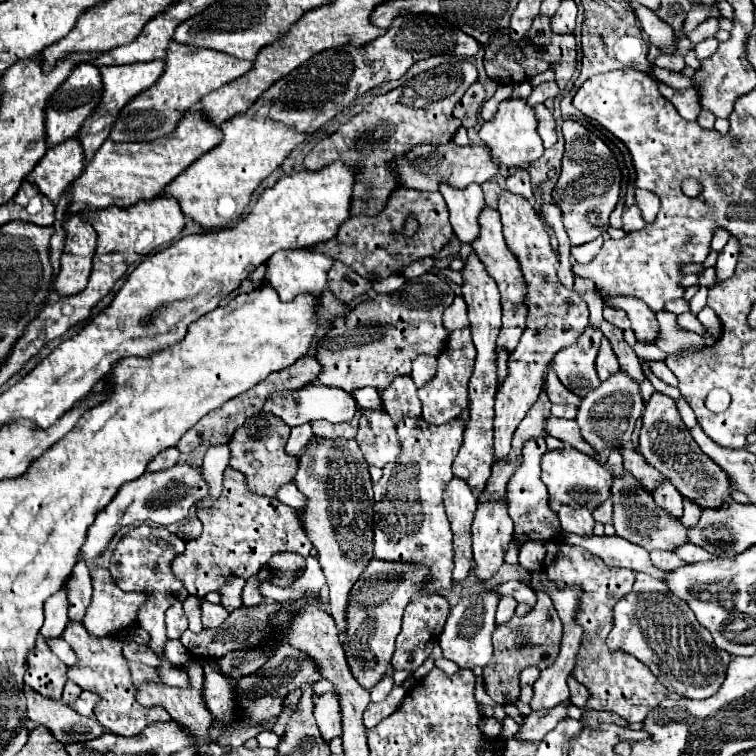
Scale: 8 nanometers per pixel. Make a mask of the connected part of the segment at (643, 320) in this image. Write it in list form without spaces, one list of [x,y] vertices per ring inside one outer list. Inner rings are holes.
[[[616,296],[607,298],[604,304],[626,310],[638,342],[656,342],[658,340],[658,336],[660,336],[658,322],[654,318],[654,312],[648,310],[648,306],[644,306],[644,302],[638,302],[635,297]]]

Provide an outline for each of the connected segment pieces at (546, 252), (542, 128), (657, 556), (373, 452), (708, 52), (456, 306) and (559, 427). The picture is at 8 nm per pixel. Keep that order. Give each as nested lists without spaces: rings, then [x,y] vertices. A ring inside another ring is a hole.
[[[502,192],[498,202],[498,212],[502,216],[506,246],[516,256],[524,276],[526,284],[524,304],[528,306],[528,320],[518,346],[508,356],[508,374],[496,392],[496,404],[494,404],[496,460],[508,456],[512,434],[516,426],[522,422],[522,418],[528,414],[532,404],[536,402],[544,386],[546,368],[552,362],[554,354],[566,346],[572,346],[578,340],[578,336],[588,328],[588,306],[578,294],[560,286],[560,280],[556,276],[558,256],[552,250],[548,228],[538,218],[532,204],[526,198],[520,198],[518,194]]]
[[[536,104],[536,118],[538,118],[538,134],[544,140],[544,146],[550,148],[556,144],[556,130],[554,130],[554,116],[544,104]]]
[[[652,552],[652,554],[650,554],[650,560],[652,560],[654,566],[658,566],[658,568],[662,568],[662,570],[676,570],[676,568],[680,568],[680,566],[686,564],[684,560],[680,560],[680,558],[678,558],[676,554],[672,554],[672,552]]]
[[[384,408],[362,410],[356,440],[370,466],[384,468],[384,464],[396,460],[396,454],[400,452],[394,422]]]
[[[710,36],[710,38],[706,38],[704,42],[696,44],[696,46],[694,46],[694,50],[696,50],[696,58],[702,60],[702,58],[712,56],[712,54],[718,50],[718,44],[720,44],[720,42],[718,42],[714,36]]]
[[[456,296],[454,302],[444,310],[444,328],[448,330],[448,334],[452,334],[454,330],[460,330],[466,326],[468,326],[468,318],[466,318],[464,298]]]
[[[548,416],[546,428],[544,428],[544,432],[546,432],[548,436],[554,436],[554,438],[570,444],[572,448],[576,448],[576,450],[580,450],[580,452],[584,452],[584,454],[588,454],[588,456],[592,456],[592,458],[596,456],[596,460],[600,460],[600,456],[598,456],[596,450],[592,450],[586,442],[580,442],[580,432],[578,432],[578,430],[580,430],[580,428],[576,426],[574,420],[558,420],[558,418],[554,418],[554,416]]]

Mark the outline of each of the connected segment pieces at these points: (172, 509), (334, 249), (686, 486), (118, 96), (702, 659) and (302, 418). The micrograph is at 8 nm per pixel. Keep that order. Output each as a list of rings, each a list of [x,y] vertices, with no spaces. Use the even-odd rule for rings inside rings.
[[[176,464],[176,466],[160,470],[160,472],[144,472],[134,482],[122,484],[116,498],[96,516],[96,522],[88,528],[86,542],[80,548],[80,558],[92,560],[92,558],[100,556],[106,550],[108,542],[114,538],[114,534],[128,524],[152,520],[154,524],[168,526],[168,524],[176,524],[176,522],[184,520],[188,516],[190,508],[196,506],[196,502],[200,502],[202,498],[206,498],[208,492],[210,490],[208,490],[206,480],[202,478],[202,470],[188,466],[188,464]]]
[[[402,186],[400,190],[394,190],[384,206],[384,210],[378,216],[352,216],[344,226],[340,226],[340,234],[336,240],[326,242],[324,246],[314,246],[312,252],[322,252],[332,256],[334,260],[340,260],[342,264],[350,266],[356,274],[378,280],[388,278],[394,274],[402,274],[404,268],[414,260],[420,258],[434,258],[452,238],[452,226],[448,222],[448,208],[444,206],[444,198],[440,192],[420,192]],[[408,218],[414,218],[418,222],[418,230],[412,238],[406,238],[402,234],[404,222]]]
[[[654,392],[652,398],[648,400],[646,408],[644,408],[644,416],[642,416],[642,428],[640,428],[640,436],[638,436],[638,446],[636,452],[642,454],[646,458],[646,462],[650,466],[654,466],[658,472],[662,472],[674,486],[676,490],[690,502],[696,502],[700,506],[700,510],[704,508],[716,508],[720,504],[724,504],[730,496],[734,501],[742,504],[751,503],[749,498],[742,492],[733,491],[730,486],[730,478],[728,474],[716,466],[712,462],[712,458],[708,458],[698,446],[696,442],[690,438],[688,428],[684,426],[684,422],[680,420],[680,414],[676,410],[676,404],[672,398]]]
[[[152,60],[152,62],[144,62],[144,64],[142,62],[140,64],[124,64],[124,66],[102,66],[100,68],[100,74],[102,74],[102,80],[104,80],[102,100],[100,100],[96,112],[92,114],[92,118],[88,118],[88,122],[84,124],[84,128],[78,134],[88,162],[92,160],[92,156],[96,154],[96,150],[102,146],[102,142],[108,140],[110,130],[112,130],[112,126],[114,126],[120,110],[132,98],[136,98],[140,92],[148,90],[164,74],[164,60]]]
[[[636,574],[634,590],[614,606],[614,626],[606,638],[612,652],[620,650],[644,666],[672,692],[682,698],[708,698],[718,692],[726,678],[726,668],[732,656],[714,646],[712,634],[700,626],[688,610],[688,604],[670,594],[666,584],[646,574]]]
[[[312,382],[312,384],[308,384],[300,390],[292,390],[292,392],[274,392],[268,396],[268,400],[264,404],[264,412],[284,418],[284,422],[288,426],[302,426],[302,424],[310,424],[314,420],[328,420],[332,424],[348,422],[354,418],[356,410],[358,410],[358,402],[352,394],[344,392],[342,388],[324,386],[320,382]]]

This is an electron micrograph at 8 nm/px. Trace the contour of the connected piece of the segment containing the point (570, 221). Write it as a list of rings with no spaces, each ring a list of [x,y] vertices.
[[[566,118],[562,124],[562,132],[566,138],[566,152],[562,158],[562,174],[552,190],[552,202],[562,210],[562,222],[568,232],[568,238],[572,244],[576,244],[570,248],[570,256],[580,264],[586,264],[598,254],[604,242],[600,234],[608,228],[608,216],[610,216],[612,228],[622,228],[620,216],[624,208],[624,198],[618,202],[622,174],[612,150],[598,136],[586,130],[580,122]]]

